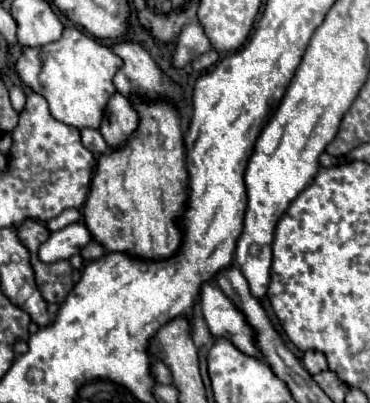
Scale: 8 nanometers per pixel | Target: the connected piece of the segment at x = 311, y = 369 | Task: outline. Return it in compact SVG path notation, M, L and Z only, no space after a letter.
M313 350L305 352L303 364L305 364L305 368L307 368L307 372L309 372L311 376L327 370L327 360L325 360L325 356L323 356L321 352L313 352Z

